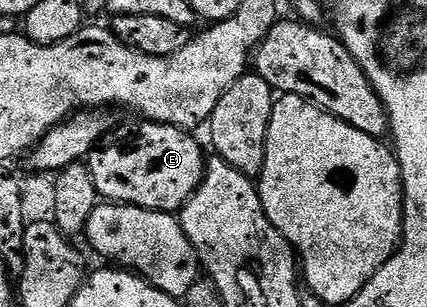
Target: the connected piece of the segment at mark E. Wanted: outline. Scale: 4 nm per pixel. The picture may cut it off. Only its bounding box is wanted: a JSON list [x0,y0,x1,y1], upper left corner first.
[87,121,207,211]

